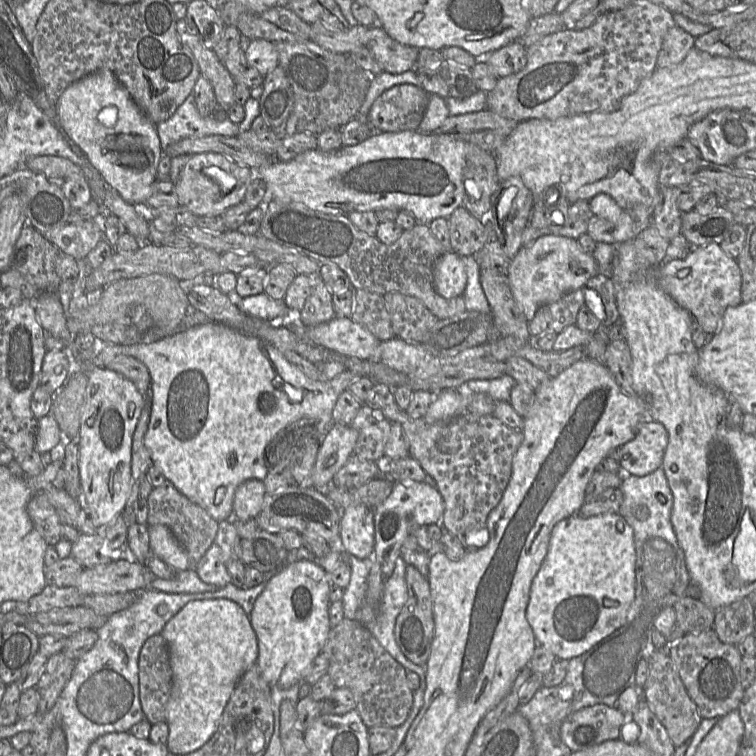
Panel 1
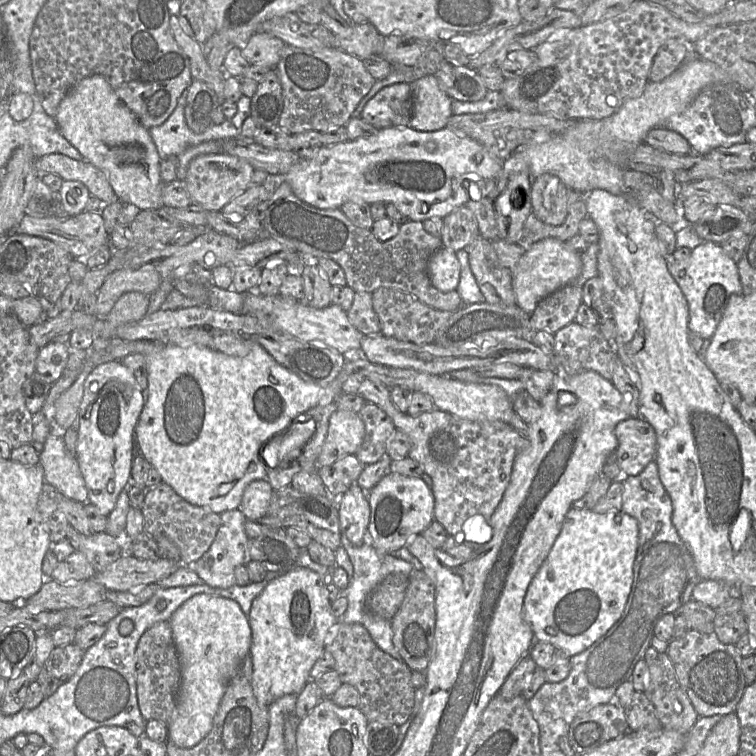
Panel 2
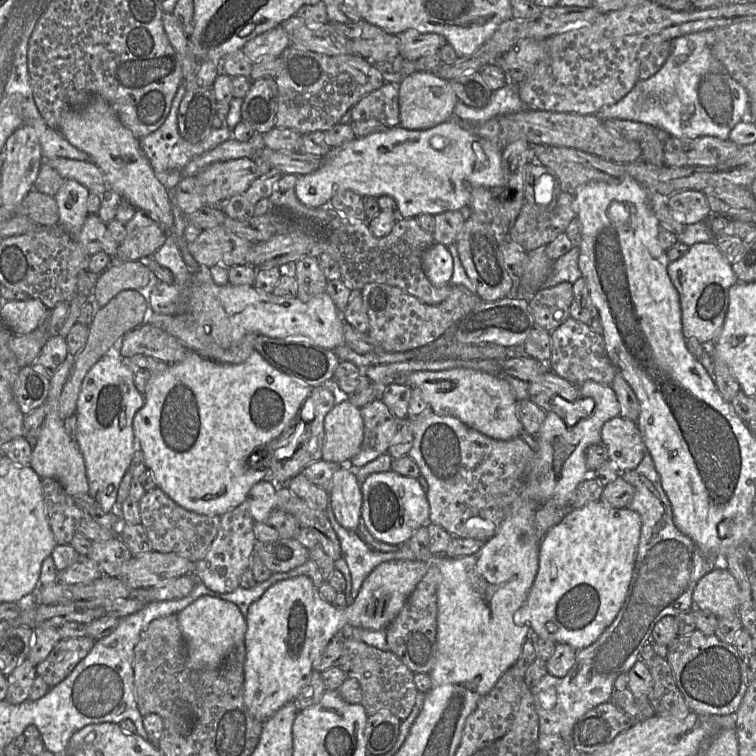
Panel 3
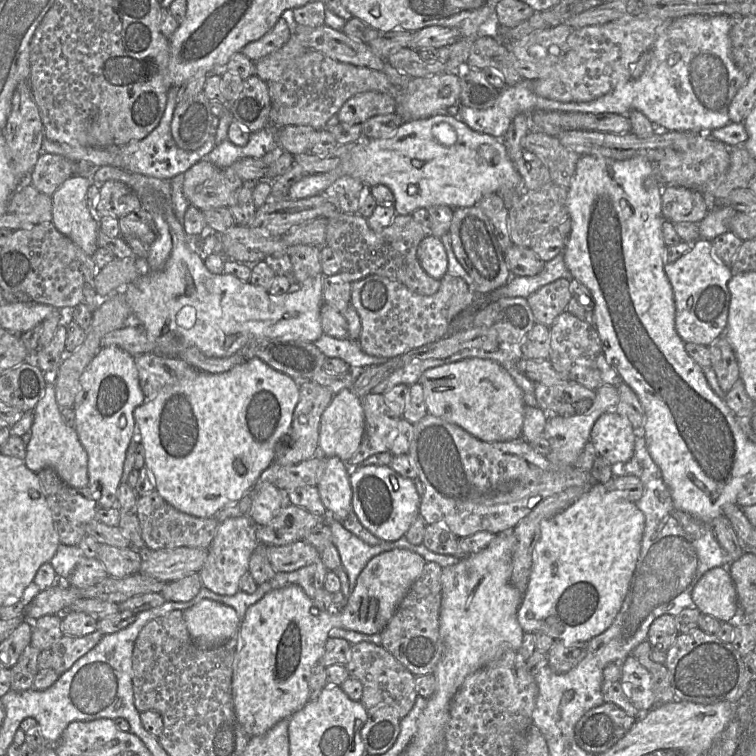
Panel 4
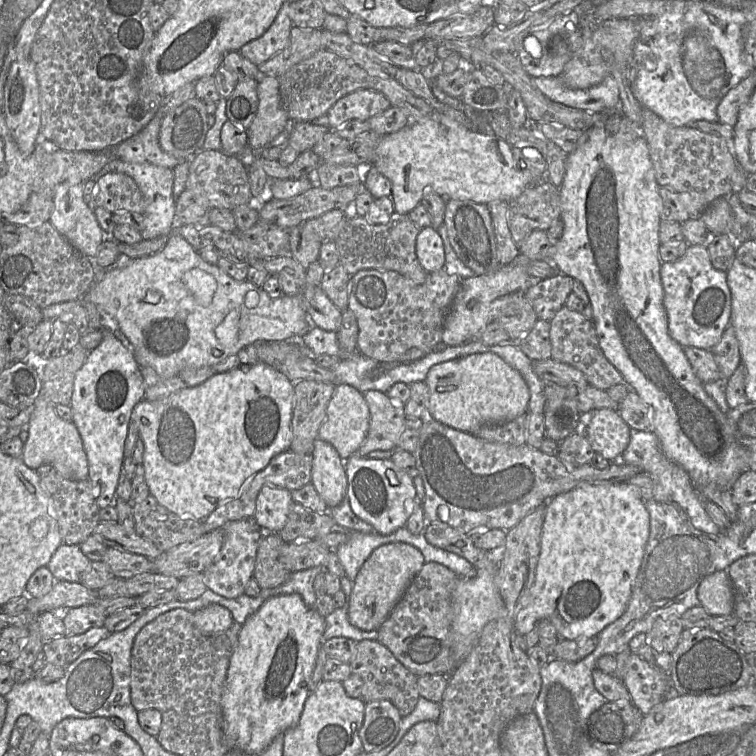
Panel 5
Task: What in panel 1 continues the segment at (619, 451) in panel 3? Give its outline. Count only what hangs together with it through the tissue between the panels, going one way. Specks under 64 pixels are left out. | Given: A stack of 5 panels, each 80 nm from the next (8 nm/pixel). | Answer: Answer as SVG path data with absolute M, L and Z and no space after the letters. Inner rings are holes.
M647 421L641 424L636 436L621 447L621 470L635 476L646 476L662 467L668 432L663 424Z

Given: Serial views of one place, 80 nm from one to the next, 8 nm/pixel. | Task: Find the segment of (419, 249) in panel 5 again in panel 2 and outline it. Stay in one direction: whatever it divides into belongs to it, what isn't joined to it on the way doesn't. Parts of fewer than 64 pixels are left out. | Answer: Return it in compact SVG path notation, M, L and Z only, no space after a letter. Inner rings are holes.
M442 246L428 262L428 274L431 284L441 292L457 289L460 281L461 267L456 252Z

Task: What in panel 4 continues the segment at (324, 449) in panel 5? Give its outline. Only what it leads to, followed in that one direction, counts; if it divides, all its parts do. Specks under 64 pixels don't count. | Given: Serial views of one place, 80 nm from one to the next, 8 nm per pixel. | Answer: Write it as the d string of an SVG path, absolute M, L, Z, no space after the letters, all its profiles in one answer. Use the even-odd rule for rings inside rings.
M324 458L324 470L317 489L327 512L338 521L345 519L352 510L350 473L348 463L340 458Z

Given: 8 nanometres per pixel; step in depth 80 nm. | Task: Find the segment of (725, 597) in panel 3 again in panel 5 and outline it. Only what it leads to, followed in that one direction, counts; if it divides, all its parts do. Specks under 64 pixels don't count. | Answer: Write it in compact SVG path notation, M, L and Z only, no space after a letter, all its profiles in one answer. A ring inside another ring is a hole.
M726 570L716 571L705 577L698 587L697 594L700 605L710 616L734 613L734 594Z

